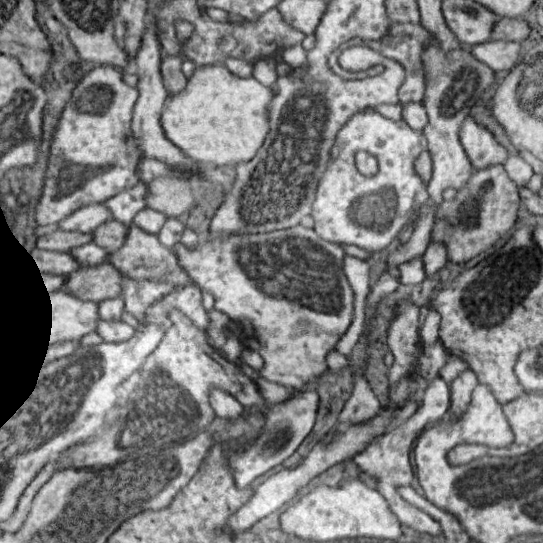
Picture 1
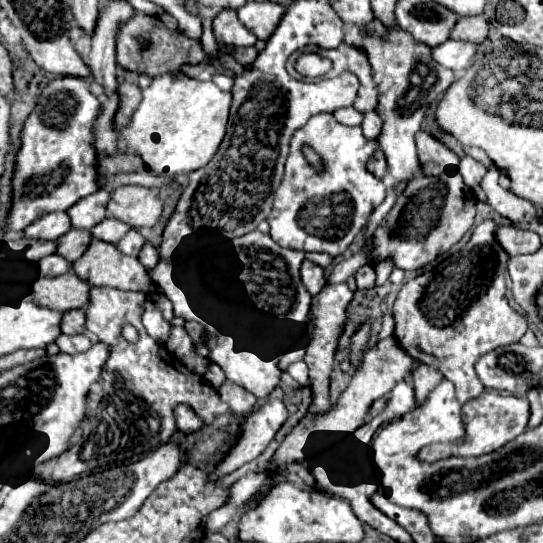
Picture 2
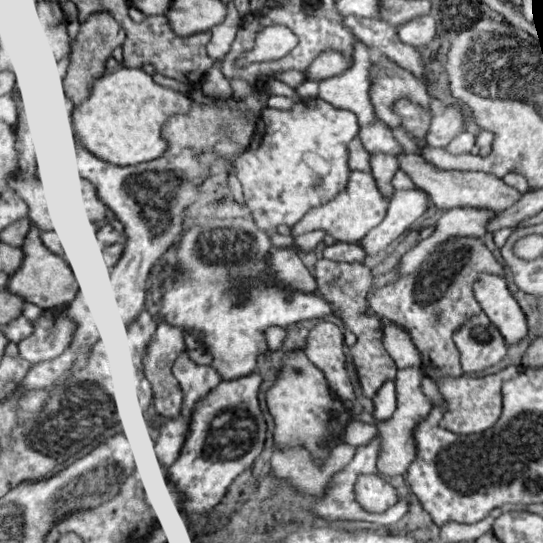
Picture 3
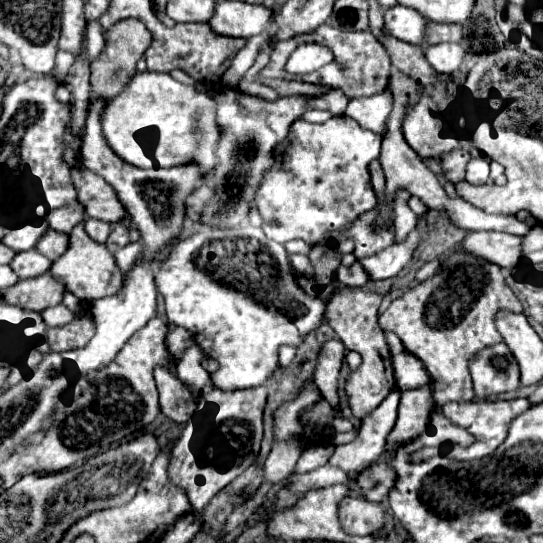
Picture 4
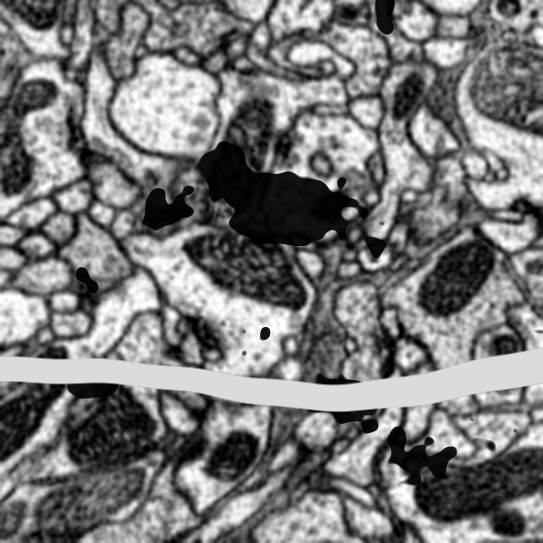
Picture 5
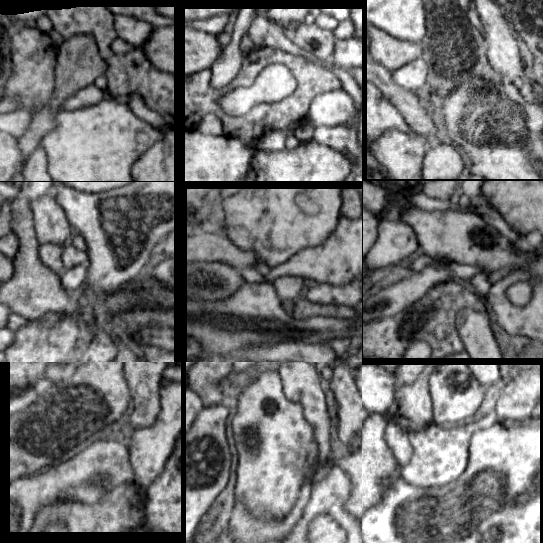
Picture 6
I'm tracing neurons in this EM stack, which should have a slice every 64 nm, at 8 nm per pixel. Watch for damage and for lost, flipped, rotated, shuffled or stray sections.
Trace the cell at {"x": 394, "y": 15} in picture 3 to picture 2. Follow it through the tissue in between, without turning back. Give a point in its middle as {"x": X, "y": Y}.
{"x": 473, "y": 29}

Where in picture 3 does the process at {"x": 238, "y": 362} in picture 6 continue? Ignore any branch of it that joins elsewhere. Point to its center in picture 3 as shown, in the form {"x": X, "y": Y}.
{"x": 274, "y": 335}

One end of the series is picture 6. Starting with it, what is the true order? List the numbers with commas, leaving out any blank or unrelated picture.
6, 3, 4, 5, 1, 2

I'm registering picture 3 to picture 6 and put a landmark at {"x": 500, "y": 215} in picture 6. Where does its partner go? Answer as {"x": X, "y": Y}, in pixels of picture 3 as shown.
{"x": 520, "y": 169}

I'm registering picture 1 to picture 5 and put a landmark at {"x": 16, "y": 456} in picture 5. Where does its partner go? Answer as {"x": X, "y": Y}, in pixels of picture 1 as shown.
{"x": 56, "y": 439}

